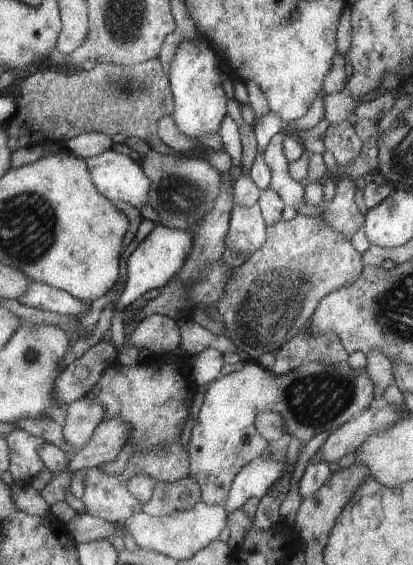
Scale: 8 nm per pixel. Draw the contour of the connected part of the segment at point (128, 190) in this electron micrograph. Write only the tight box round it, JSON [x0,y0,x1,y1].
[86,149,150,209]

